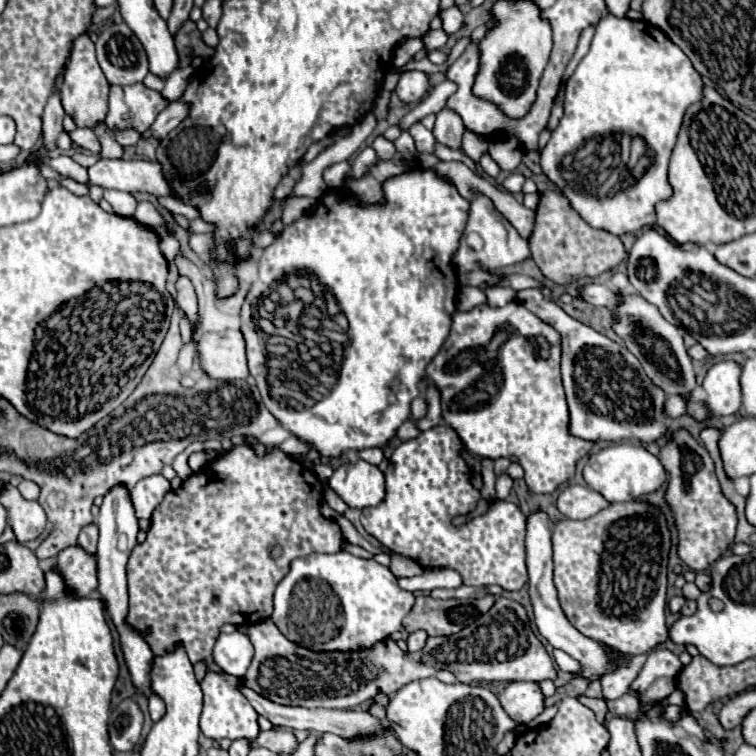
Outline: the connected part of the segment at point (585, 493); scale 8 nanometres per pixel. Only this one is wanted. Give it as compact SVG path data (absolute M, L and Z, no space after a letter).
M568 484L566 486L566 496L558 498L558 508L560 506L562 506L562 512L566 514L566 518L570 518L570 520L584 520L584 518L590 518L596 512L608 508L610 502L606 498L602 498L602 494L590 490L588 486Z

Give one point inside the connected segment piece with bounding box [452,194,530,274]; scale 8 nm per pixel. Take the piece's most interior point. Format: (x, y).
(489, 242)

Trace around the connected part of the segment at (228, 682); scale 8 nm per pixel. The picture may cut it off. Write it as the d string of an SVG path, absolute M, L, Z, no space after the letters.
M208 672L202 680L202 692L204 692L204 710L202 710L202 718L200 718L200 730L206 738L212 740L222 740L222 738L256 738L260 728L258 728L258 714L252 708L252 704L248 702L248 698L242 694L240 686L242 680L234 678L226 672Z

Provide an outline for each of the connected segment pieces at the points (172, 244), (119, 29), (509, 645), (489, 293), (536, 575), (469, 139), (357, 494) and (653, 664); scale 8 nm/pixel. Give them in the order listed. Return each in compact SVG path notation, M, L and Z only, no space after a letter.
M168 236L168 238L164 238L164 240L160 242L160 250L162 250L164 258L170 262L170 270L176 270L176 268L174 268L174 256L180 254L180 244L178 244L172 236Z
M124 22L112 24L98 34L96 54L110 84L138 84L148 74L146 50Z
M500 596L486 614L458 634L428 638L426 646L418 652L404 652L392 638L386 638L370 646L370 650L336 650L318 654L290 642L270 618L250 624L248 636L254 646L254 658L244 676L244 686L284 706L348 710L380 692L394 696L408 682L434 676L438 670L450 670L456 680L464 684L492 680L540 682L556 678L552 656L534 636L524 606L504 596Z
M484 288L484 294L486 294L486 304L490 308L506 306L508 302L516 300L516 290L514 288Z
M534 512L528 516L526 522L526 564L528 564L528 584L530 584L530 600L534 606L534 620L540 630L540 634L558 650L564 650L574 660L580 662L584 678L590 676L604 676L610 674L610 670L618 670L618 666L626 666L626 658L616 658L612 650L606 650L600 642L594 642L580 634L564 616L558 598L556 598L556 586L552 582L552 544L550 544L550 522L544 512Z
M466 130L464 138L462 138L462 150L466 156L470 156L474 162L478 162L482 158L482 154L488 152L488 140L482 138L480 134Z
M364 460L338 466L332 478L326 482L326 488L334 490L350 508L358 510L378 506L386 492L384 474Z
M664 648L652 650L652 652L648 652L648 658L646 658L638 678L632 682L630 694L640 696L656 678L678 676L680 670L682 670L682 662L678 660L678 656L674 656L672 652L668 652Z

